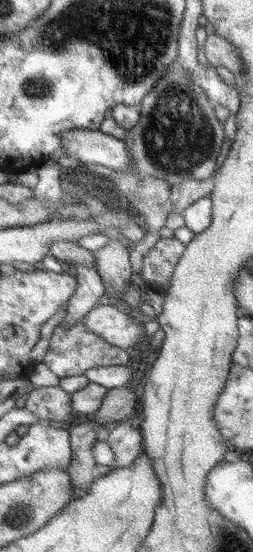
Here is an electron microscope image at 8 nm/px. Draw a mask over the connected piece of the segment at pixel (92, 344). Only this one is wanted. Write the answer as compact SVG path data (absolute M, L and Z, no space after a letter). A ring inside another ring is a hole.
M82 319L76 321L74 325L58 325L48 341L50 345L48 345L48 351L42 359L42 363L46 364L60 379L81 376L91 368L126 365L129 359L128 353L124 352L123 348L116 347L102 337L96 336L96 333L93 333Z

